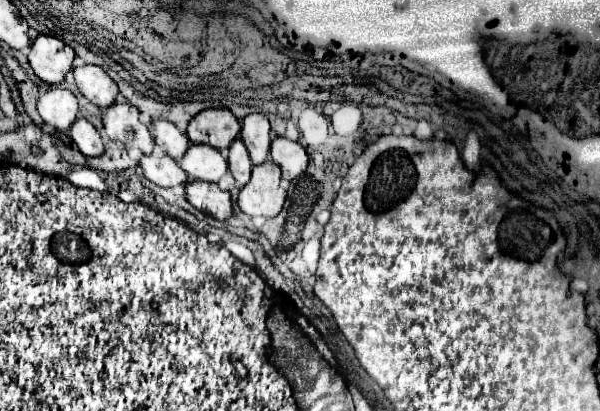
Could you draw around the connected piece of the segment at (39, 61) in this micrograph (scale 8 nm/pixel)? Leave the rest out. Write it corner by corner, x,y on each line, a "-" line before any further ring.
39,34
31,42
31,50
27,54
33,72
47,84
63,82
65,72
71,70
73,58
75,52
71,46
63,44
53,36
43,36
43,34

